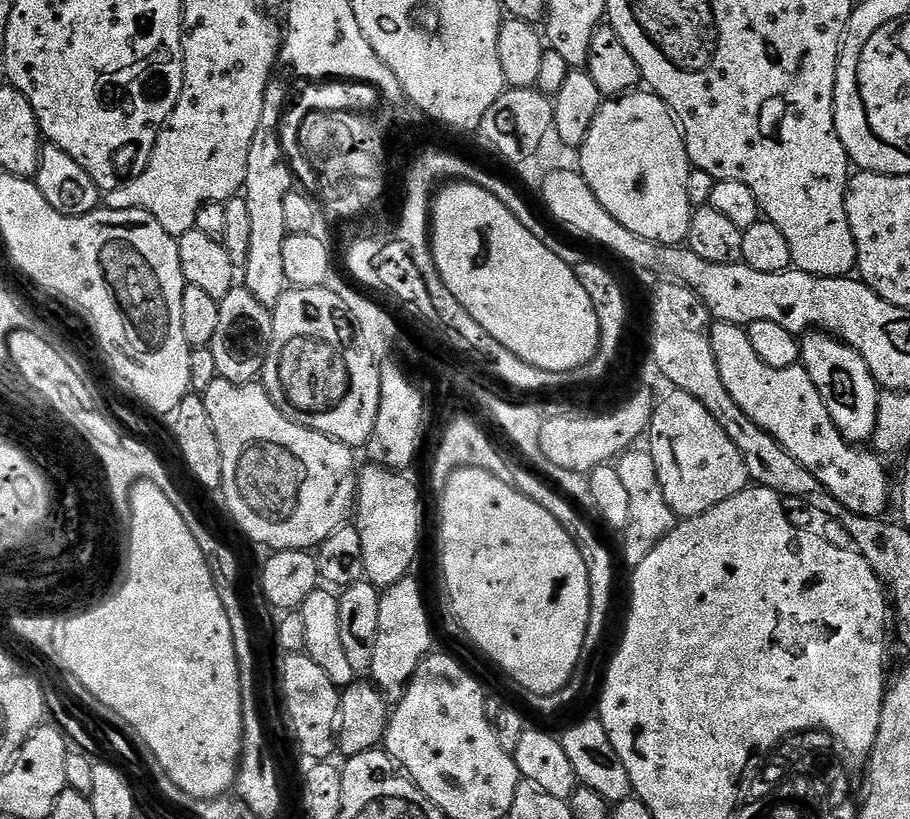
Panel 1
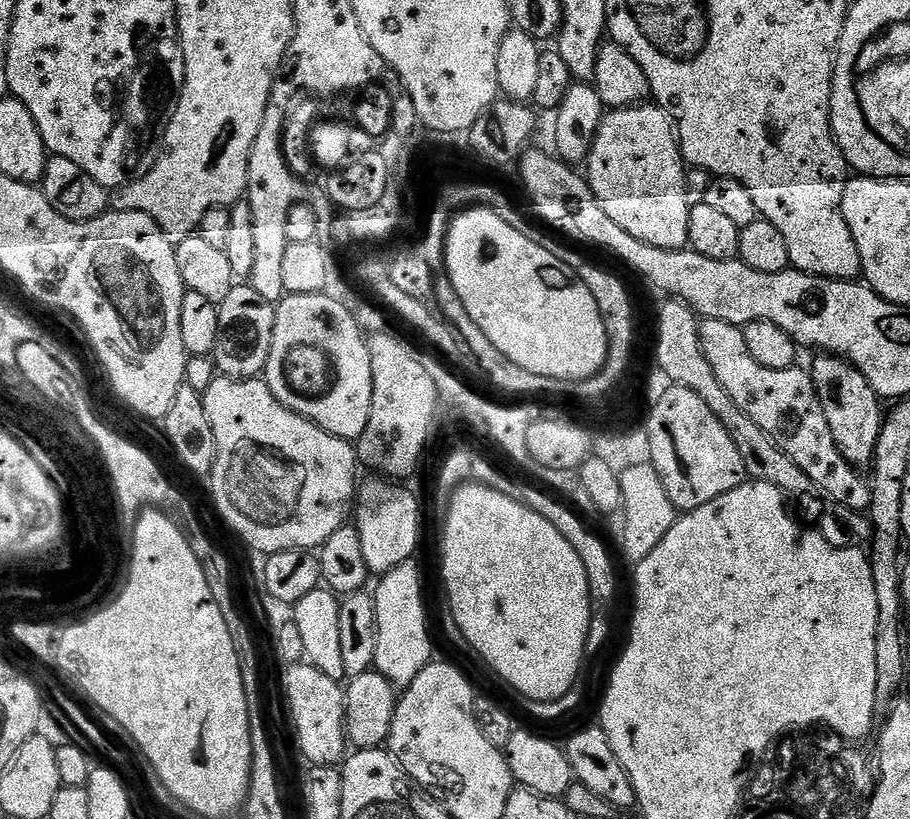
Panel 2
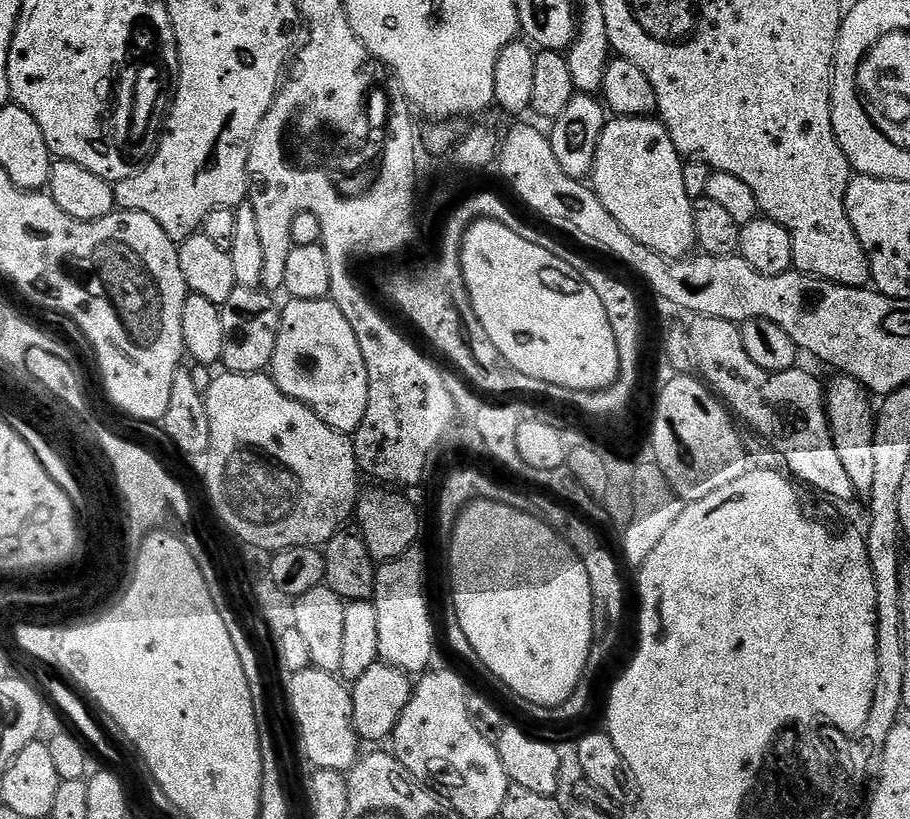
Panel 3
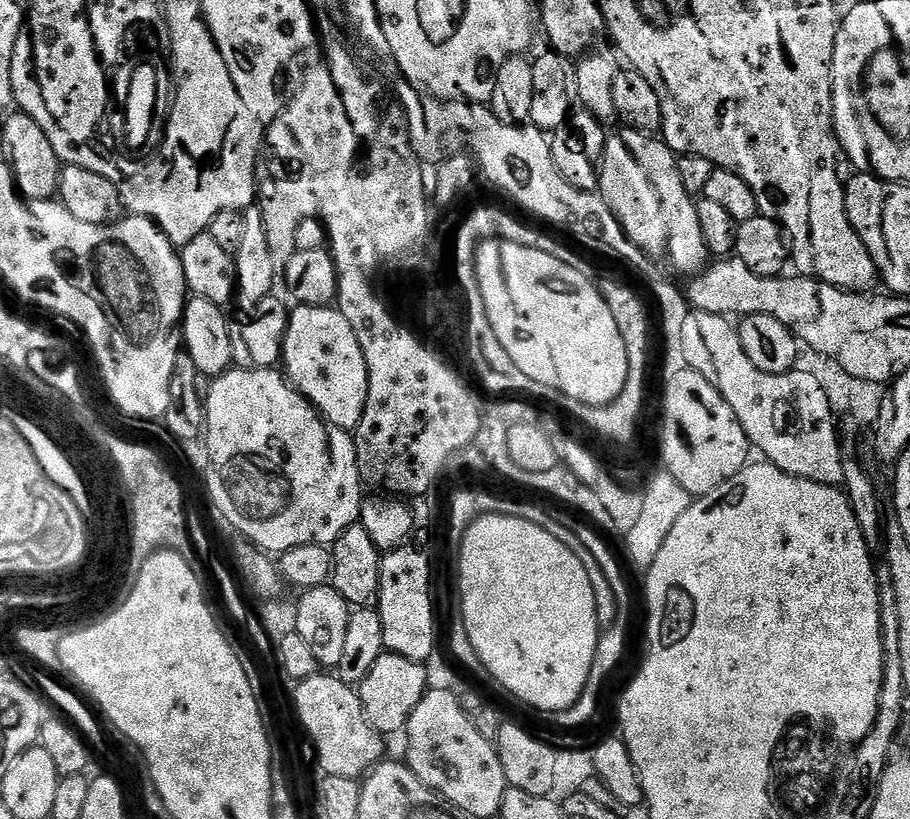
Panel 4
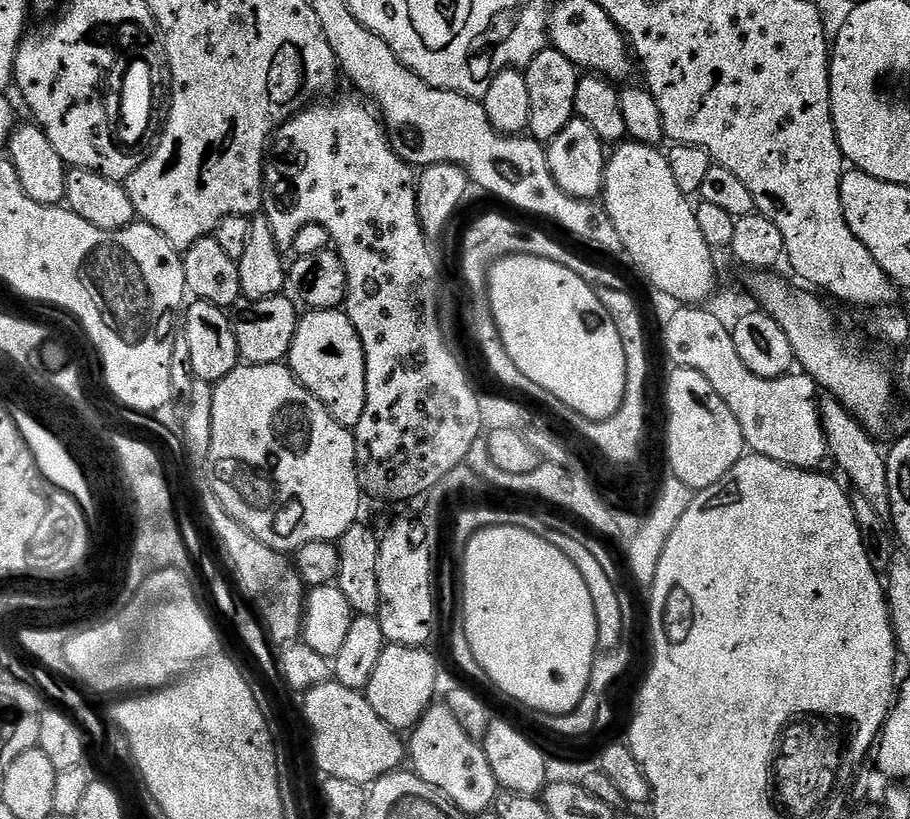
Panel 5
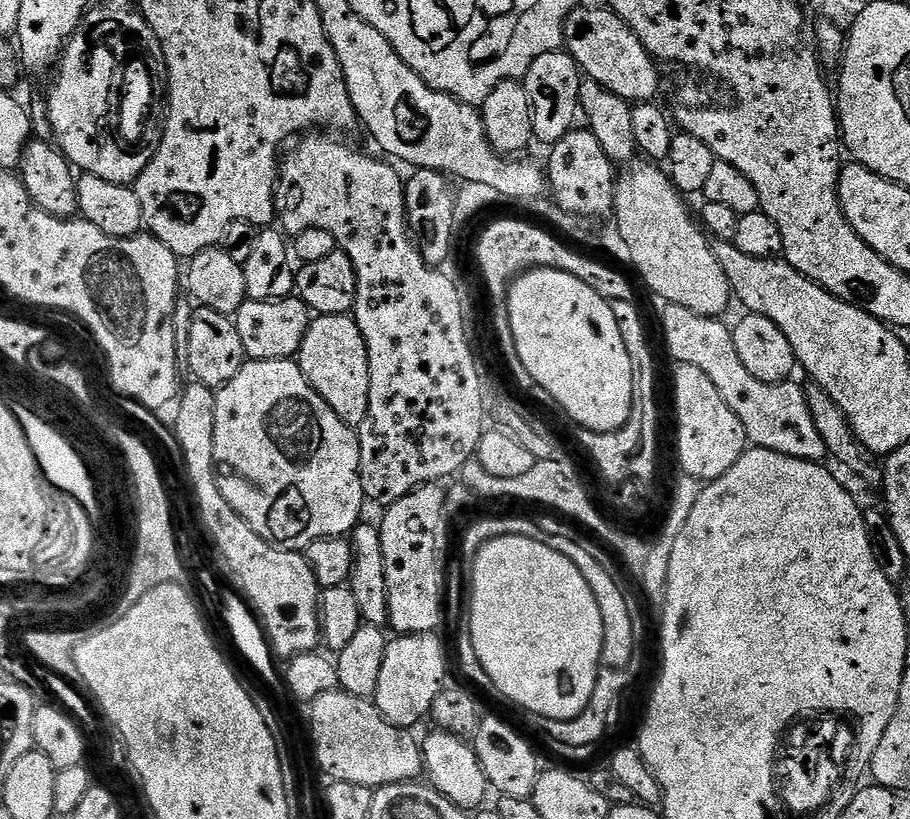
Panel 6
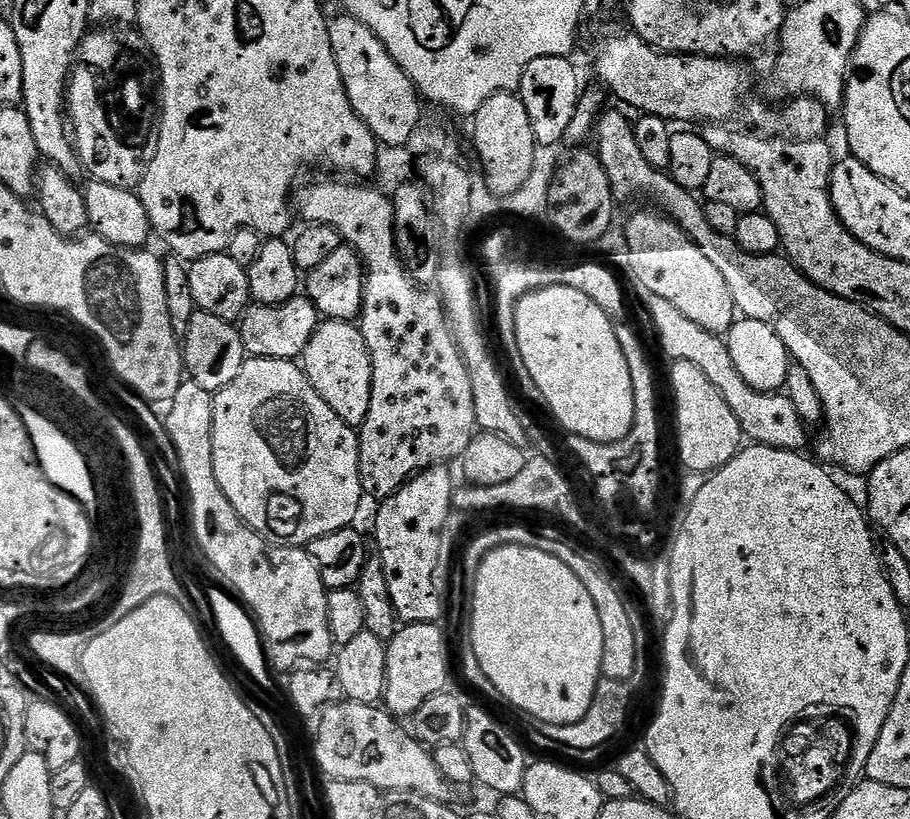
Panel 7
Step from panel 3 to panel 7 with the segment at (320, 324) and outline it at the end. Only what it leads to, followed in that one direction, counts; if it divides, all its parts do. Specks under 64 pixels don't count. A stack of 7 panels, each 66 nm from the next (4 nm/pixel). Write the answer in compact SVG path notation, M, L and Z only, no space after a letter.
M325 319L310 338L302 357L302 367L309 382L322 394L326 406L352 428L359 429L370 414L372 359L359 327L347 320Z

